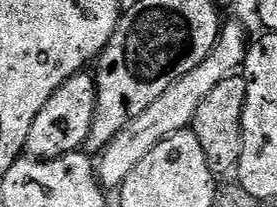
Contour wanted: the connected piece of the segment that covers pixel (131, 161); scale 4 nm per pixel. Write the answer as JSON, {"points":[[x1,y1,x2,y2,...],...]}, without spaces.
{"points":[[237,22,223,23,216,46,212,46,212,54,208,54,208,58,204,58,204,62,200,62,196,70,191,70,189,74,184,74,184,78,172,82,172,86,168,86,168,90,164,90,164,94,160,94,160,98,156,98,156,102,152,102,152,106,144,110,144,114,130,120,128,126,124,126,124,130,120,130,120,134,116,134,112,142,108,142,108,146,96,160,98,180,103,188,121,189,128,174,132,174,132,170,136,170,136,166,140,166,143,158,152,150,156,150,160,142,164,142,172,134,187,131,193,125,196,110,200,110,200,102,204,102,204,98,208,98,208,93,215,86,220,86,224,78,235,75,245,65,248,47,246,38,248,31,244,25]]}

